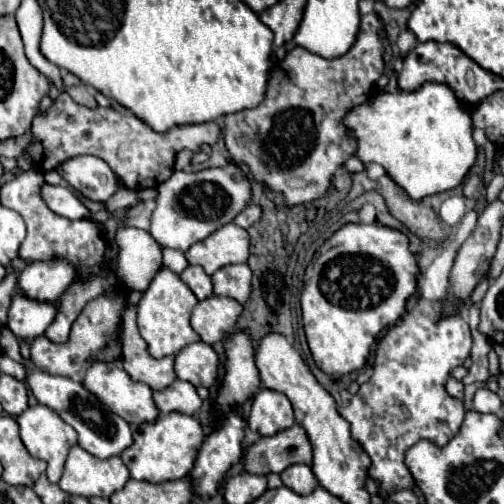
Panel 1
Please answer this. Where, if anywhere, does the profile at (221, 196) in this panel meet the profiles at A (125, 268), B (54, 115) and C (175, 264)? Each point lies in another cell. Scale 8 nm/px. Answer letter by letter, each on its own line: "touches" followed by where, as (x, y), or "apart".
A: touches (153, 238)
B: touches (166, 179)
C: touches (174, 249)

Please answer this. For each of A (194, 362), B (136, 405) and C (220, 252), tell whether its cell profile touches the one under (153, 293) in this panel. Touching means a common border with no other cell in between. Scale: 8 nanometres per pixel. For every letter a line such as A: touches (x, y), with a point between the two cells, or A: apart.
A: touches (186, 345)
B: apart
C: apart

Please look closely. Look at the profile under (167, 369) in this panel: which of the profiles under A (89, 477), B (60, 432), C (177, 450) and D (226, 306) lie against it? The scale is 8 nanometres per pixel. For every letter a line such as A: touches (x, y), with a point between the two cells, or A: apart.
A: apart
B: apart
C: apart
D: apart

